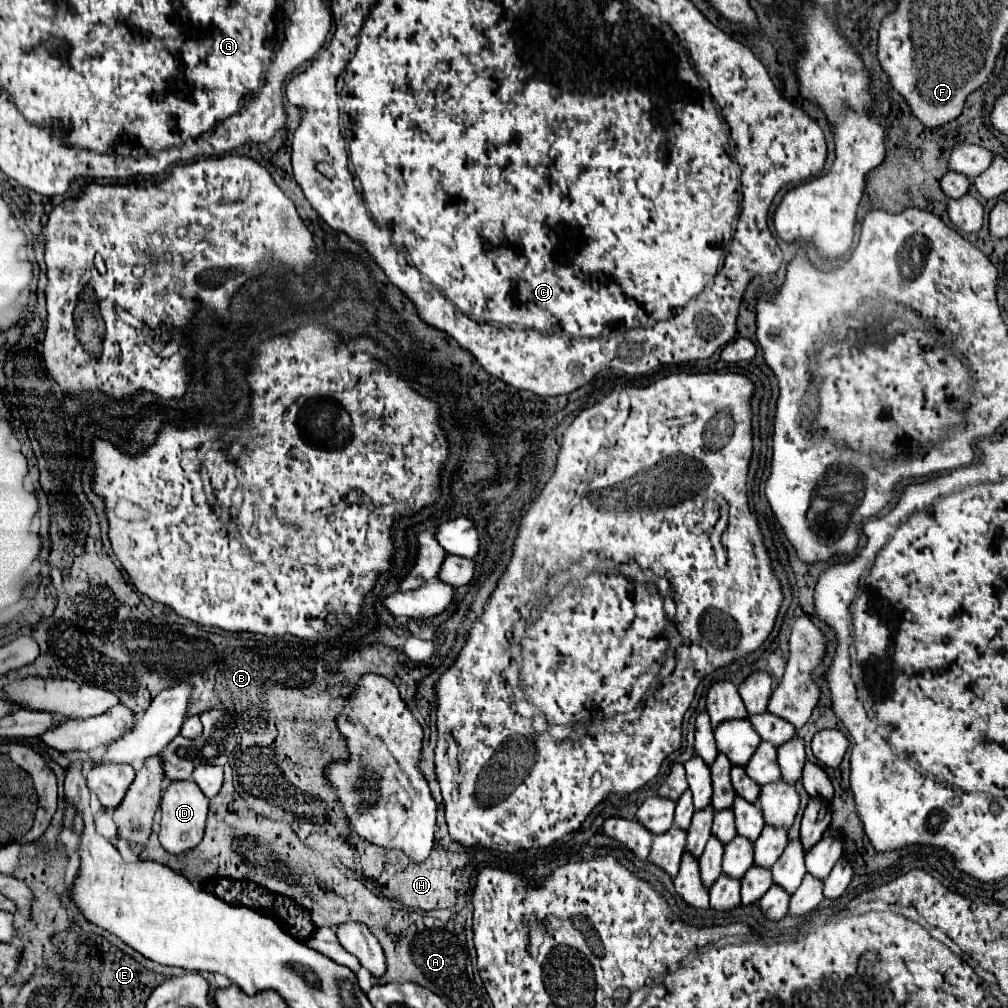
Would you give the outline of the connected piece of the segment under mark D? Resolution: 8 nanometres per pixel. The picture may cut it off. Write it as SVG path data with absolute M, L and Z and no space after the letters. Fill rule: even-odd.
M169 781L161 799L161 829L159 829L161 845L173 855L193 849L203 839L207 809L209 799L203 795L203 791L195 781Z

